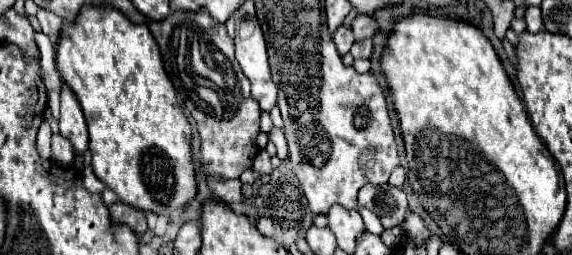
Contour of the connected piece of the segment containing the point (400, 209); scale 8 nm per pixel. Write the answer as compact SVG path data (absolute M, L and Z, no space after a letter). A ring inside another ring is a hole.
M366 184L364 188L360 188L358 204L372 210L380 218L384 228L400 226L404 214L408 212L404 190L394 188L390 184L382 184L382 186Z

